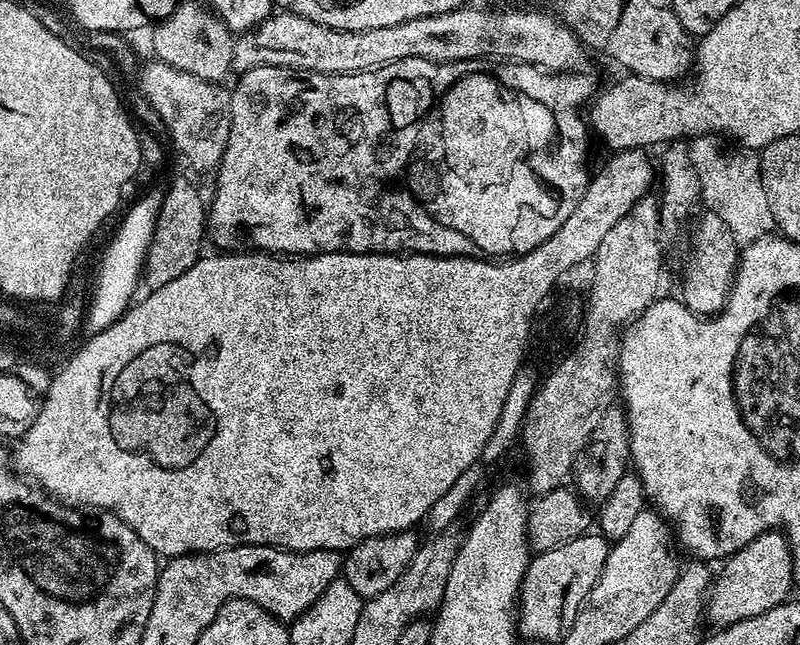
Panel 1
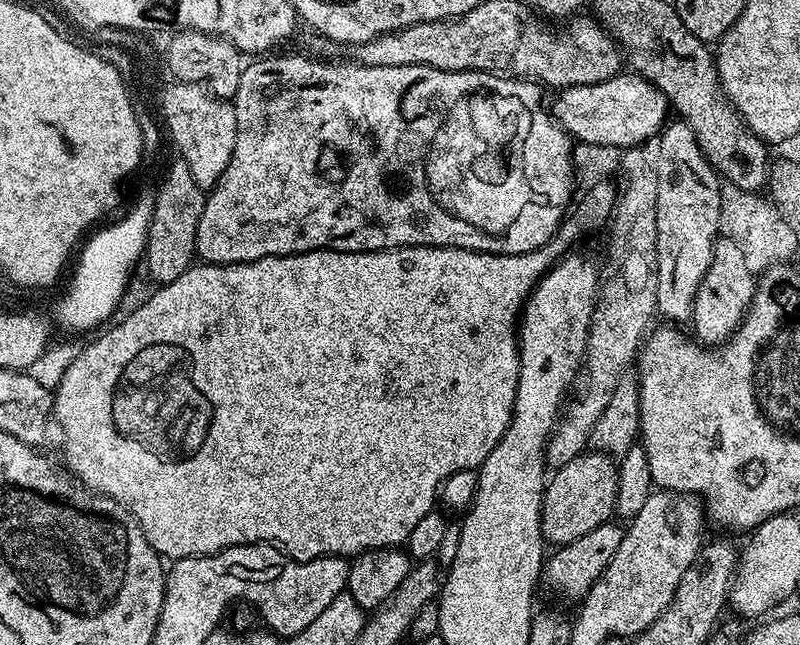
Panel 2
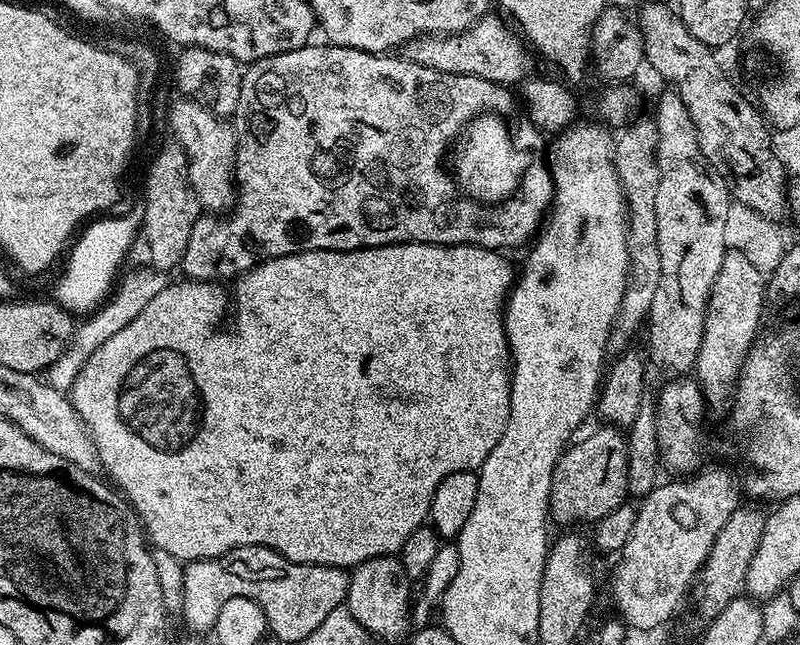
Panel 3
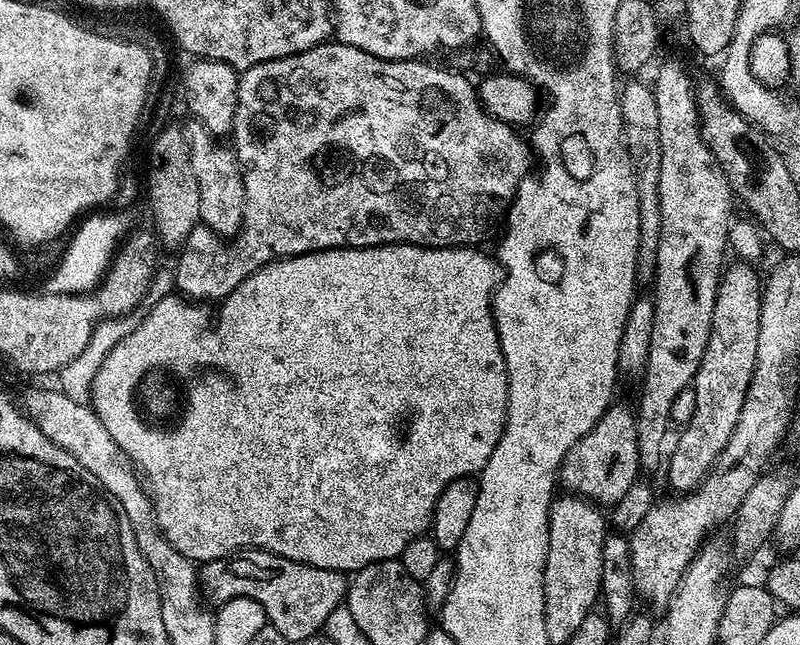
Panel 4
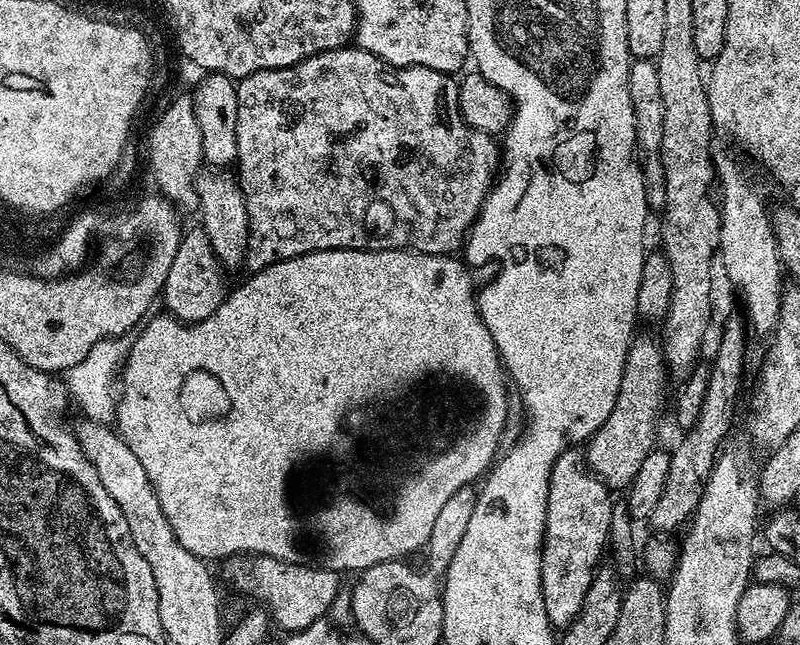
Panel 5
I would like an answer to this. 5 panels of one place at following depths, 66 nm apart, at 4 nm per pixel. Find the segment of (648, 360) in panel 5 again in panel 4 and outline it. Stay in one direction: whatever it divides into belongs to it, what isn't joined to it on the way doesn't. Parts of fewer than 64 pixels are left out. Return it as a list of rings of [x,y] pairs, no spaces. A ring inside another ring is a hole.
[[[614,402],[604,411],[602,418],[564,456],[560,463],[558,480],[574,496],[582,496],[597,506],[611,506],[619,502],[622,494],[641,475],[636,414],[631,407]]]

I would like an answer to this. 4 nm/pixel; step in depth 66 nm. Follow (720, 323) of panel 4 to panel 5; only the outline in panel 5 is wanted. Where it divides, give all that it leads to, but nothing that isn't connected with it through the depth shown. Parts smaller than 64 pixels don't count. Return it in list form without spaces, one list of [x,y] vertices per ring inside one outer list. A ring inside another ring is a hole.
[[[743,319],[728,320],[720,332],[720,345],[716,348],[716,357],[712,360],[712,368],[707,369],[708,385],[702,398],[702,406],[698,410],[698,418],[691,428],[683,433],[684,437],[671,449],[670,471],[666,473],[666,488],[662,490],[662,498],[658,498],[658,506],[654,506],[650,524],[657,528],[657,533],[672,534],[675,528],[683,529],[691,521],[700,506],[704,493],[704,483],[712,476],[712,467],[716,457],[725,447],[724,439],[732,428],[732,419],[736,416],[736,403],[740,400],[740,387],[744,384],[744,328]]]

